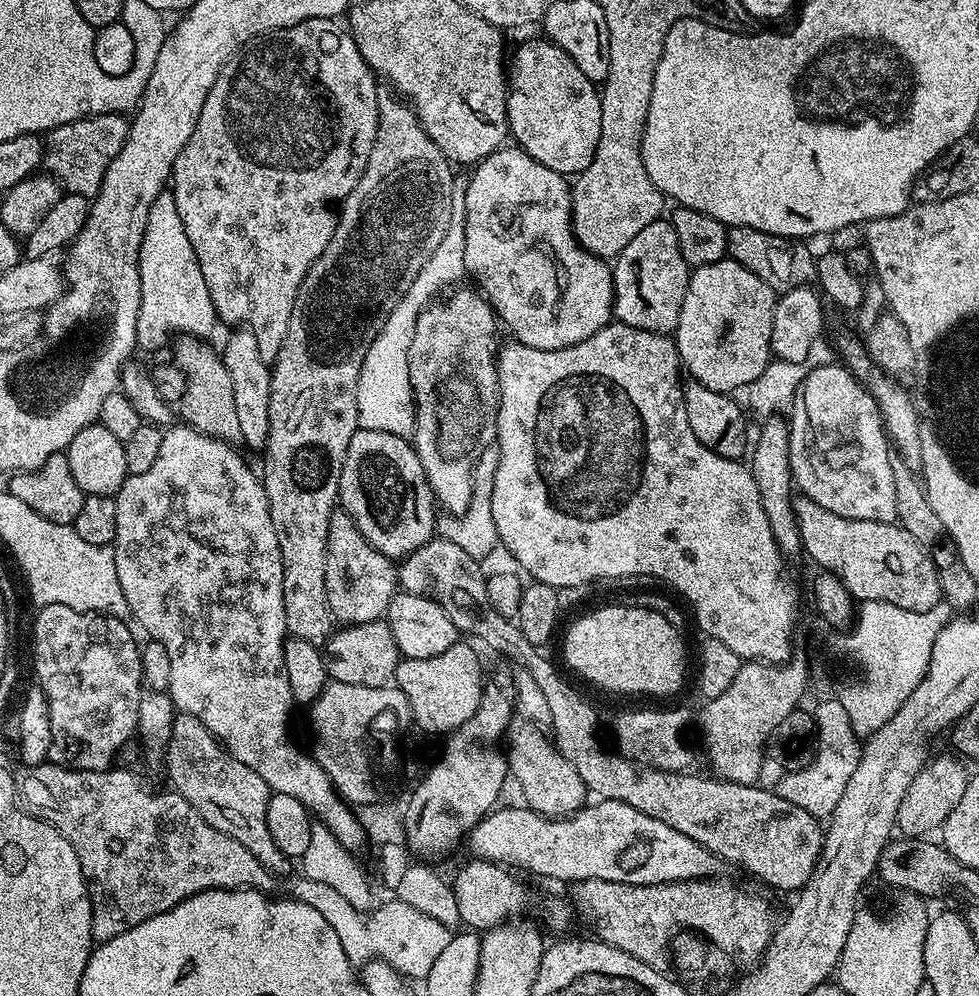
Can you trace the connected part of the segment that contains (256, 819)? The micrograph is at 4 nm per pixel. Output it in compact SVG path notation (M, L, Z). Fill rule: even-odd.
M177 715L162 764L168 767L174 791L186 798L186 802L190 802L214 830L222 830L222 834L230 834L234 842L242 842L242 846L246 846L246 850L250 850L273 877L280 878L291 870L293 861L274 846L274 838L270 838L270 830L266 827L266 806L270 795L266 782L262 782L250 766L242 766L238 758L221 748L198 718Z

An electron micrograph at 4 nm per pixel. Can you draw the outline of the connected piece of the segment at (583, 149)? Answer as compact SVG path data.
M547 38L539 39L540 40L528 40L513 56L511 53L510 71L508 72L508 130L511 139L515 141L522 151L526 154L530 154L530 158L534 158L534 162L542 162L542 166L550 166L550 170L562 174L565 178L572 178L582 170L586 170L586 166L590 166L590 162L598 150L598 138L602 134L600 92L594 81L590 78L586 78L586 74L582 74L582 70L578 70L578 62L574 62L574 58L570 58L570 54L566 54L566 50L562 50Z

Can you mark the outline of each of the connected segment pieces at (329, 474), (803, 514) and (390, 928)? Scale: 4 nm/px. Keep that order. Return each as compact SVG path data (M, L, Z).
M381 91L376 97L378 102L378 126L376 127L374 146L370 150L370 158L366 162L366 170L362 170L362 178L358 178L354 190L350 190L350 194L340 205L336 218L336 229L330 238L330 242L326 242L326 250L322 250L322 254L318 254L314 266L310 266L310 270L302 278L302 286L298 286L298 294L294 298L294 306L290 310L290 326L286 326L286 338L282 342L282 350L278 350L278 358L271 365L270 434L266 446L262 449L262 456L264 456L262 479L270 506L270 522L274 522L274 534L278 534L278 546L282 550L282 566L284 567L282 602L286 606L288 636L306 638L306 642L317 646L327 644L334 631L332 611L326 602L326 546L328 545L328 531L330 530L330 514L337 507L340 494L342 462L346 462L346 450L350 446L350 438L354 438L354 434L360 428L358 402L356 401L358 374L362 370L362 362L366 358L373 338L384 327L384 321L394 310L394 306L398 306L398 302L404 296L404 293L408 292L412 283L418 278L418 274L424 269L424 264L434 254L434 250L438 250L438 246L442 246L442 238L446 238L448 229L453 227L453 165L449 164L447 158L442 154L442 150L438 150L438 146L434 146L430 134L426 134L426 130L417 118L416 111L412 109L411 103L405 102L399 95L393 94L391 91L388 92Z
M800 494L794 500L803 555L843 584L853 601L888 602L904 610L926 611L942 602L938 570L931 554L896 522L842 518Z
M303 876L295 882L291 895L293 899L313 907L334 927L342 950L346 951L348 960L354 966L363 966L367 961L382 959L394 966L403 977L422 980L428 976L435 959L442 954L453 936L451 927L397 898L390 898L390 901L380 906L378 904L373 911L362 913L329 885Z

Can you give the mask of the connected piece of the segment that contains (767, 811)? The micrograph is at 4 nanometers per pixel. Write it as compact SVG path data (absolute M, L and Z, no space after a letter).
M433 538L427 540L422 546L418 546L418 550L414 550L409 556L403 557L398 564L398 584L401 589L410 594L416 594L422 598L428 598L434 602L438 602L438 606L442 606L442 610L446 610L446 614L450 618L450 622L454 622L454 626L465 637L471 638L473 641L481 640L488 648L493 648L496 652L501 652L504 656L509 656L513 660L513 665L519 666L523 671L530 674L530 678L534 678L534 683L542 689L542 694L546 697L546 706L550 706L550 714L552 715L550 721L550 736L556 745L556 749L562 754L562 758L566 758L566 762L570 762L578 772L578 776L582 778L585 789L595 797L605 800L616 800L626 802L628 806L634 807L636 810L640 810L644 814L649 814L652 818L658 818L659 821L665 822L666 826L674 826L674 830L678 830L682 834L686 834L686 838L692 838L694 842L698 842L698 846L702 846L706 850L710 850L721 861L729 860L732 864L737 864L740 868L745 868L752 876L757 876L760 880L765 880L772 888L781 888L784 892L789 894L795 893L797 890L803 888L805 882L810 878L810 874L814 870L814 866L818 862L820 857L820 851L824 849L824 833L825 829L822 827L821 821L817 817L811 816L806 810L802 810L802 806L794 806L790 802L786 802L786 798L782 798L779 791L772 790L767 792L766 789L760 788L756 784L739 784L732 780L719 779L715 775L707 774L708 776L696 776L697 774L689 774L687 772L670 772L662 771L660 768L646 768L643 765L637 765L611 747L604 748L604 744L600 741L600 736L596 733L596 712L590 705L584 701L584 696L571 684L570 681L564 680L564 676L543 656L543 651L538 650L537 645L532 644L520 633L519 627L509 617L498 614L494 610L494 606L490 606L490 594L486 594L486 582L488 576L486 572L483 572L481 561L474 559L470 554L466 554L466 550L462 550L462 546L454 546L454 542L445 540L443 538Z

